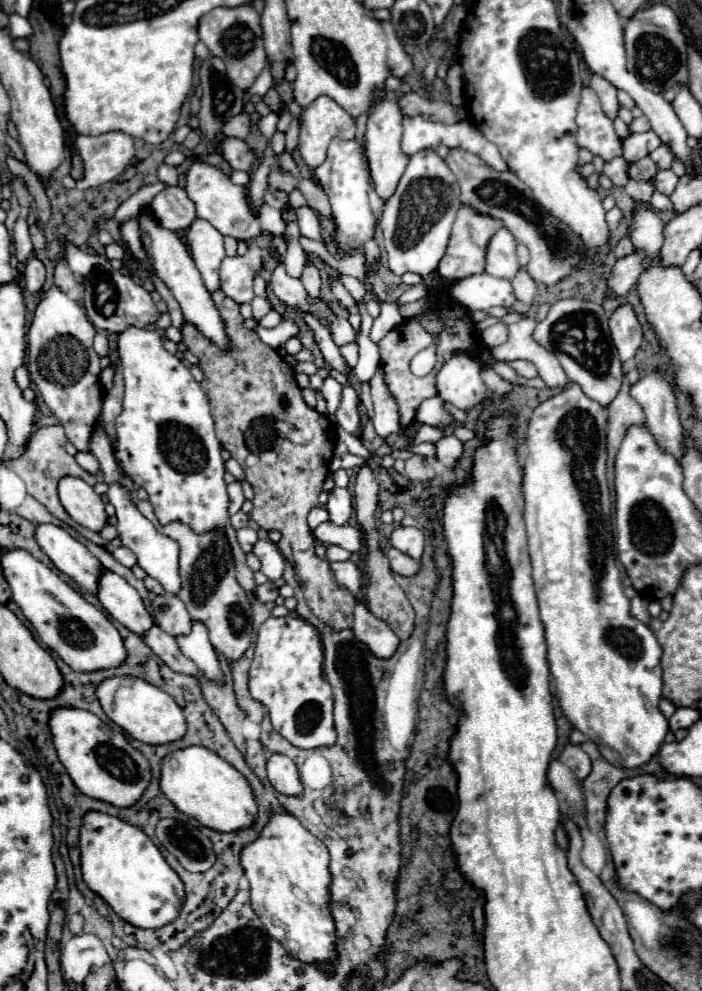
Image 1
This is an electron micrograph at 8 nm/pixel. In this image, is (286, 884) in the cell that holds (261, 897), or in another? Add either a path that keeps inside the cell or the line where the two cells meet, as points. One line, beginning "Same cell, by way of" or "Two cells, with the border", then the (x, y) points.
Same cell, by way of (258, 890)

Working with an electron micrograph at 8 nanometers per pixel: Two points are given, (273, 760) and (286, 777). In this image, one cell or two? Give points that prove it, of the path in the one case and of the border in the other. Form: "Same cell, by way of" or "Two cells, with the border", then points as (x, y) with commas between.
Same cell, by way of (279, 767)

